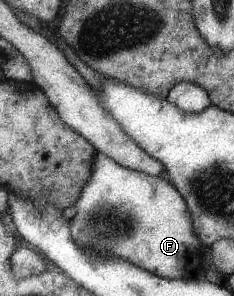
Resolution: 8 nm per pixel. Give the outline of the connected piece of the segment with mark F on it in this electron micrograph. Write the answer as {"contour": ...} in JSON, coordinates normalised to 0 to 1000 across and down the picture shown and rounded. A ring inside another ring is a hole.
{"contour":[[[415,514],[393,557],[393,595],[342,652],[321,689],[325,716],[299,750],[312,757],[308,807],[342,831],[406,848],[419,861],[534,868],[590,905],[637,912],[697,943],[838,943],[859,922],[859,824],[829,791],[808,709],[774,655],[701,595],[645,598],[620,584],[560,578],[457,537]]]}

